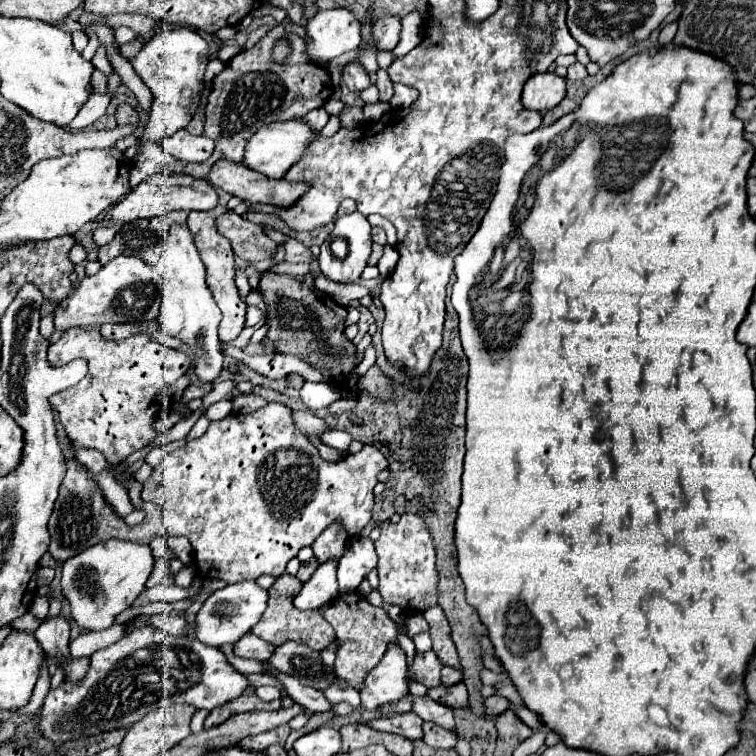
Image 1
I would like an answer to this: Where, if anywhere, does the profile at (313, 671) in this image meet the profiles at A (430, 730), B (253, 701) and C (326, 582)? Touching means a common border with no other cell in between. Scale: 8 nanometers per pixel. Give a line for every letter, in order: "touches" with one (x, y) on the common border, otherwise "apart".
A: apart
B: apart
C: apart

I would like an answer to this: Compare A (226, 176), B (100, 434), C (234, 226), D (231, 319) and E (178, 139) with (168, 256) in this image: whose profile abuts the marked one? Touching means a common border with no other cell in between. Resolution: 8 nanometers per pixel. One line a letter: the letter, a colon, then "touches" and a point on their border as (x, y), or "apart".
A: apart
B: touches (192, 359)
C: apart
D: touches (205, 279)
E: apart

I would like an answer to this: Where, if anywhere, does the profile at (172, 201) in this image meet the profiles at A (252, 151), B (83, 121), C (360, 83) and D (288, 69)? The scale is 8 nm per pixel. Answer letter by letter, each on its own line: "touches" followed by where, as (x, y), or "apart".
A: apart
B: apart
C: apart
D: touches (188, 174)

